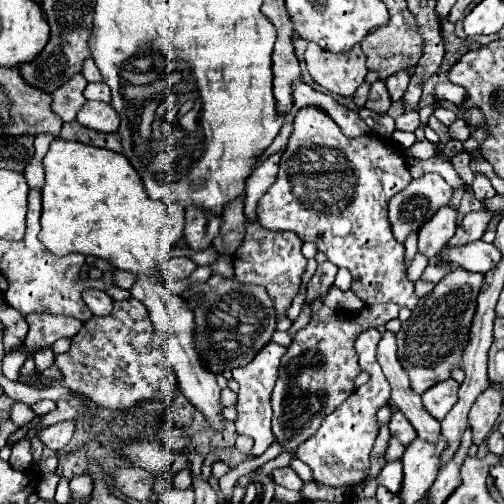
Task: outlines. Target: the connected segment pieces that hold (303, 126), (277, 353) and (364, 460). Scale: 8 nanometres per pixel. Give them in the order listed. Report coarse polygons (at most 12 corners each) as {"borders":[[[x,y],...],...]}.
{"borders":[[[301,108],[269,230],[315,242],[367,306],[419,298],[387,220],[411,180],[371,134]],[[269,342],[239,382],[239,434],[255,440],[253,456],[273,442],[271,390],[285,346]],[[381,332],[355,340],[371,376],[295,452],[315,482],[353,486],[367,476],[389,382],[375,358]]]}

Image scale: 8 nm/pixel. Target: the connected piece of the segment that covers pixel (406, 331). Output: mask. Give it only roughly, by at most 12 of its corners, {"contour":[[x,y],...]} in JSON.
{"contour":[[453,268],[397,332],[423,394],[461,368],[485,276]]}

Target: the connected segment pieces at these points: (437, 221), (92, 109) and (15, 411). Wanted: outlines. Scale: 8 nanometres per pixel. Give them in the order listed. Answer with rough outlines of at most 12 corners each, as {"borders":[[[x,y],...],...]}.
{"borders":[[[437,210],[421,226],[417,250],[437,256],[457,230],[457,210]],[[85,102],[77,122],[97,132],[117,132],[109,102]],[[15,402],[11,420],[17,426],[31,422],[35,412],[29,404]]]}

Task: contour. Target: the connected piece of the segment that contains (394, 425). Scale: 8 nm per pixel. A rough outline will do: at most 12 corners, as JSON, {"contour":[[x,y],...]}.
{"contour":[[401,412],[389,422],[391,436],[403,446],[417,438],[415,428]]}

